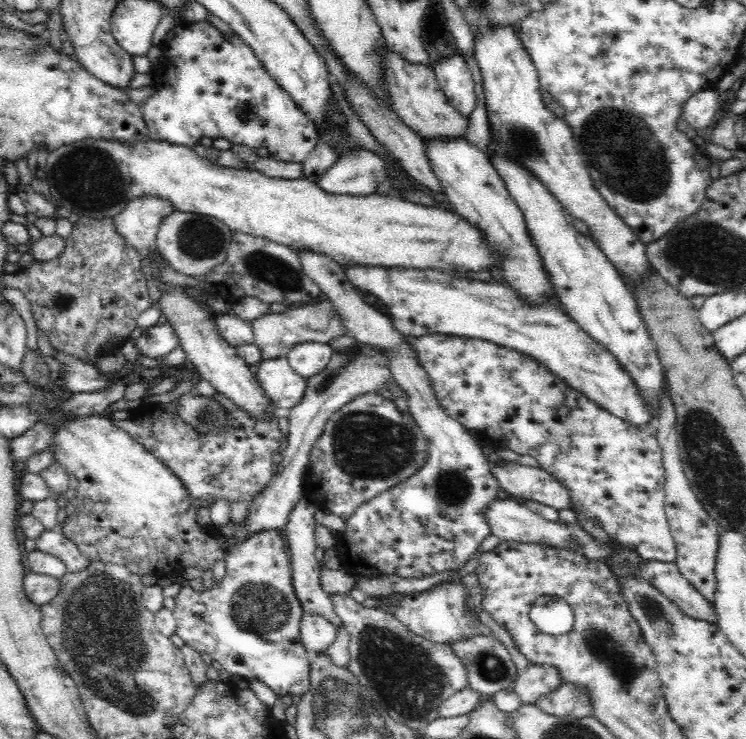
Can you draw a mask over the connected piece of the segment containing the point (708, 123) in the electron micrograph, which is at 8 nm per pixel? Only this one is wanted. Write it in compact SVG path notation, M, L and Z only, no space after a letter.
M706 90L692 95L684 103L680 116L688 122L690 128L702 131L703 128L710 128L714 124L714 116L720 112L722 100L719 92Z

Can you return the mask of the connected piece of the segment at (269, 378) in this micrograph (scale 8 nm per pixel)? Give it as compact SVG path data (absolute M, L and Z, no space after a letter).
M286 357L262 360L255 377L271 406L284 413L300 402L307 381L292 370Z

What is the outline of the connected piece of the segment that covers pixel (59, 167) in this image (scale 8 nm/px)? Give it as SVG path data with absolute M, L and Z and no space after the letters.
M86 138L64 144L47 157L45 176L52 199L58 208L67 208L79 217L103 219L120 214L126 205L142 195L154 195L174 205L174 210L205 214L222 221L230 230L264 237L294 251L311 250L325 254L340 266L386 266L387 268L431 268L453 272L486 272L498 265L498 255L486 244L476 226L456 211L429 207L396 197L380 195L330 194L317 183L299 179L266 176L252 169L234 169L217 165L196 154L191 147L169 142L118 142Z

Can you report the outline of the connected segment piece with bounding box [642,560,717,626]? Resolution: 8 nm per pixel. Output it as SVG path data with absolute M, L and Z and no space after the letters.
M644 561L642 578L655 586L666 598L670 598L680 612L717 626L717 614L712 604L694 588L686 577L682 577L675 561Z

